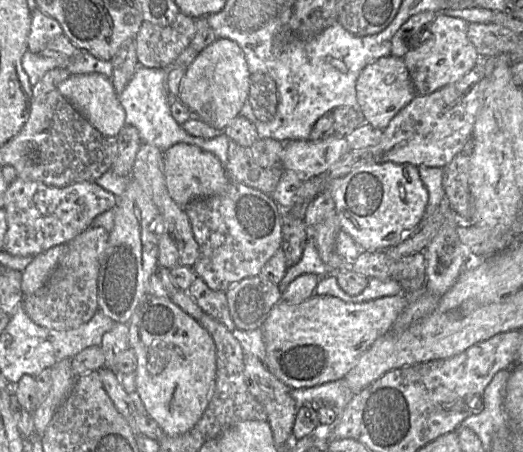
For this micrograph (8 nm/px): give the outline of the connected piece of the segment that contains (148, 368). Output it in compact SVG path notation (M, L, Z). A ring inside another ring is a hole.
M150 294L135 309L128 326L129 348L134 350L137 358L136 390L147 413L158 423L163 434L176 436L189 431L203 415L215 386L216 351L211 336L171 298Z

